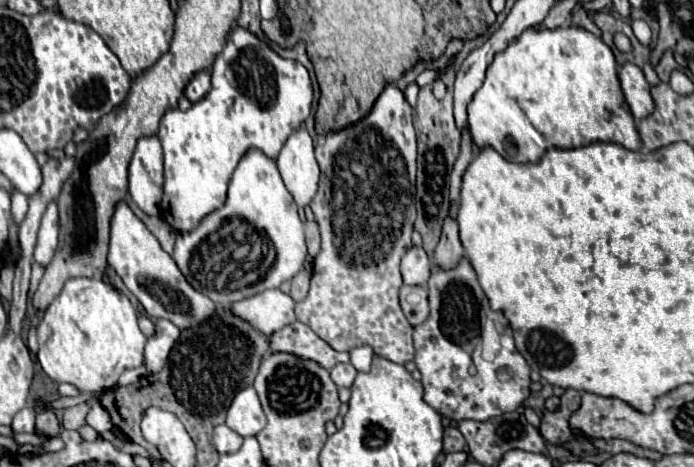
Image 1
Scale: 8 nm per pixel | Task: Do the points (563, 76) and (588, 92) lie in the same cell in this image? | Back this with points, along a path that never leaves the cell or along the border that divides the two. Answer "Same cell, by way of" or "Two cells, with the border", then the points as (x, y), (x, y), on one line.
Same cell, by way of (581, 94)

